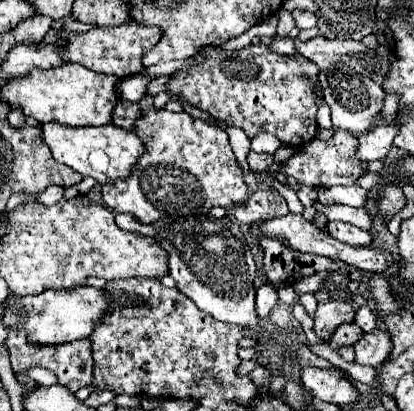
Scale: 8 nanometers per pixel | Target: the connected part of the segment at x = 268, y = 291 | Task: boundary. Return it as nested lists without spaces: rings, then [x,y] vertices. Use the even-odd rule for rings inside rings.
[[[270,283],[262,285],[262,287],[256,291],[256,313],[258,313],[258,317],[267,315],[277,303],[277,300],[277,287],[274,287],[274,285]]]

